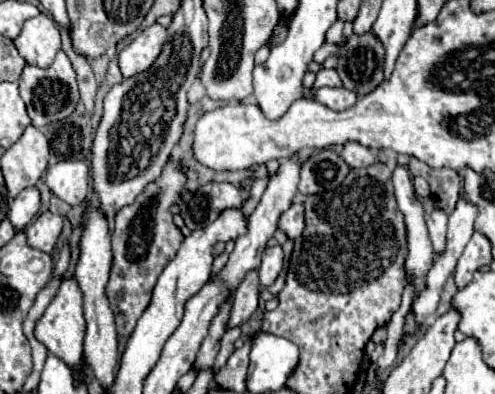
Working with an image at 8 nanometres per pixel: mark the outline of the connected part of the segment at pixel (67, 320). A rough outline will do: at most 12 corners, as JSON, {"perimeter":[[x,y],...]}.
{"perimeter":[[76,277],[36,321],[34,337],[70,367],[82,361],[86,323]]}

